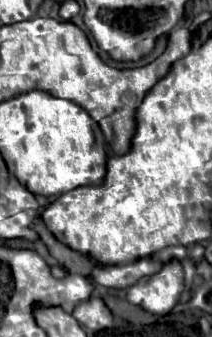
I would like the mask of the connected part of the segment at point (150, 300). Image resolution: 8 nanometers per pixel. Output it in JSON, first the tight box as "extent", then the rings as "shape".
{"extent":[127,260,183,316],"shape":[[[173,260],[165,264],[161,272],[145,276],[137,284],[133,284],[127,292],[127,300],[151,314],[165,316],[177,304],[181,290],[183,290],[183,268],[181,262]]]}

